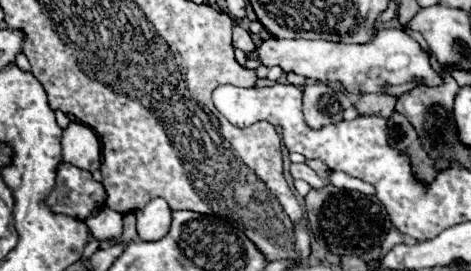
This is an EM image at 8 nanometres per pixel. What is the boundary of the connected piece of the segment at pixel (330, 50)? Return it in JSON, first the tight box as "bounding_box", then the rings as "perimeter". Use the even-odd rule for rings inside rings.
{"bounding_box":[248,30,442,96],"perimeter":[[[378,30],[374,34],[374,40],[366,44],[342,44],[342,42],[330,42],[330,40],[266,40],[260,48],[256,48],[248,58],[260,58],[262,64],[268,68],[280,66],[284,72],[302,74],[306,78],[318,80],[318,82],[342,82],[344,90],[350,94],[390,94],[390,96],[402,96],[404,92],[412,90],[418,82],[424,86],[440,86],[442,76],[432,68],[430,64],[430,52],[422,50],[420,44],[410,38],[404,30]]]}

